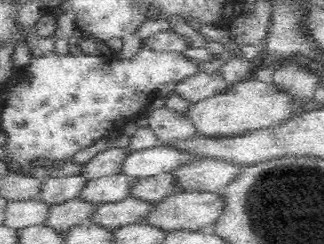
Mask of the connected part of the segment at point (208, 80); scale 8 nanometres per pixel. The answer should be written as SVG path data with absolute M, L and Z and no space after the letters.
M201 72L174 85L173 88L183 99L191 101L193 104L203 101L215 94L222 94L229 85L221 78L221 75L208 75Z

